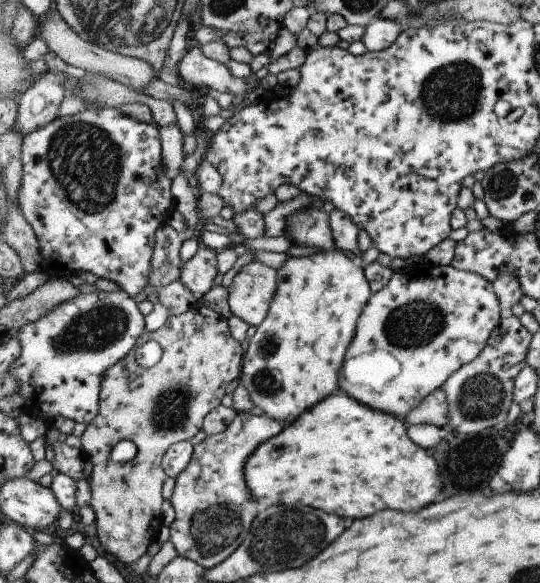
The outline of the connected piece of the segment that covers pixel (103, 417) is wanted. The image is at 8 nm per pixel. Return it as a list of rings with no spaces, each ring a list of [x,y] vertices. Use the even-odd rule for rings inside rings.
[[[196,304],[193,305],[191,310],[188,310],[179,316],[170,316],[169,320],[160,329],[150,332],[146,331],[146,333],[138,340],[138,344],[143,346],[143,342],[147,342],[147,340],[156,340],[159,342],[164,352],[163,360],[161,360],[161,362],[156,364],[154,367],[143,368],[143,365],[140,364],[137,350],[133,349],[125,358],[123,358],[121,362],[118,362],[118,364],[106,374],[106,377],[103,378],[101,392],[102,404],[98,416],[95,417],[93,422],[87,424],[87,428],[80,437],[81,449],[87,455],[88,461],[91,465],[91,478],[89,480],[89,485],[91,488],[92,501],[90,504],[95,512],[98,539],[106,550],[116,556],[119,562],[123,562],[123,564],[128,565],[135,564],[142,556],[147,554],[147,550],[149,550],[151,542],[155,542],[155,540],[157,540],[159,530],[163,528],[161,504],[163,504],[163,486],[165,486],[165,480],[167,480],[168,474],[162,467],[162,462],[163,458],[167,454],[167,450],[178,442],[191,440],[191,438],[193,438],[193,436],[195,436],[199,430],[202,430],[206,418],[214,412],[215,408],[221,406],[221,402],[223,402],[223,398],[225,398],[225,394],[227,394],[227,386],[229,386],[233,380],[237,380],[237,378],[239,378],[239,374],[241,374],[241,366],[243,366],[244,361],[243,354],[245,354],[245,350],[243,350],[243,342],[238,342],[235,340],[235,338],[233,338],[231,330],[229,330],[229,324],[227,324],[227,318],[223,318],[223,316],[221,316],[219,312],[215,312],[213,308],[207,308],[207,306],[198,306]],[[121,440],[131,440],[131,442],[135,442],[137,448],[139,449],[139,454],[137,454],[137,458],[135,458],[135,460],[125,463],[111,462],[111,460],[109,460],[109,456],[111,456],[113,448],[115,448],[115,446],[117,446]]]

